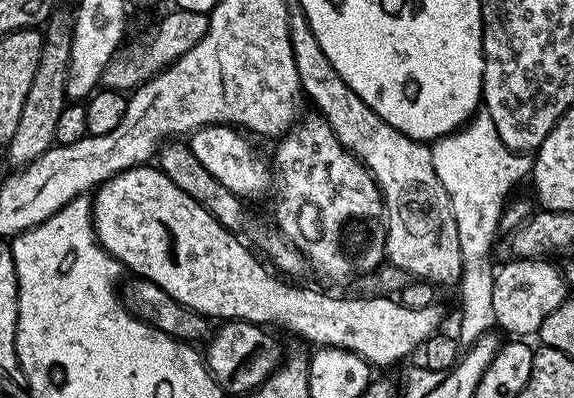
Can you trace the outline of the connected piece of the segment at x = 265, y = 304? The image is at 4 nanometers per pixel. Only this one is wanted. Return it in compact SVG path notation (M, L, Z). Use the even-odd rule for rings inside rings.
M156 166L123 170L100 185L95 195L97 197L92 197L91 200L93 230L97 233L101 247L128 271L130 268L134 277L155 282L155 286L167 290L171 298L202 312L206 318L218 316L218 321L221 322L246 320L262 326L278 324L279 327L302 336L312 346L342 348L359 354L370 366L377 367L378 364L381 368L411 355L412 352L414 355L423 341L442 327L441 308L437 302L431 306L423 306L423 310L407 310L407 306L403 306L400 299L393 296L360 294L361 296L353 296L348 300L345 296L328 296L317 288L296 288L293 285L296 283L293 282L285 285L286 281L270 271L242 237L227 231L219 221L211 218L211 214L207 214L207 210L203 210L203 206L199 206L195 198L183 194L183 190L179 190L179 186L175 186L175 182L171 182L171 178L167 178L167 174L163 174Z

